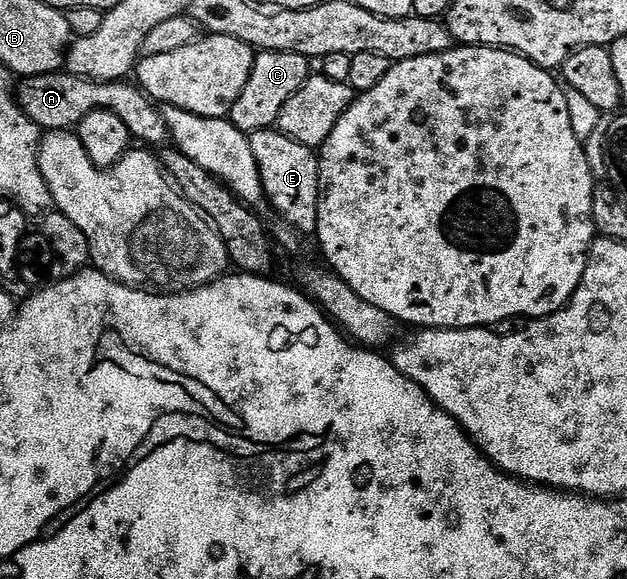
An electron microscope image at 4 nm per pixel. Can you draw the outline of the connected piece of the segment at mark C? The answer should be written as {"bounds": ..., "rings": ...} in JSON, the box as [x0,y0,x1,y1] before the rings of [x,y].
{"bounds":[232,51,310,133],"rings":[[[262,51],[256,55],[256,60],[250,73],[250,81],[246,81],[246,89],[234,101],[232,124],[245,133],[267,131],[276,127],[278,117],[282,113],[282,105],[302,89],[310,74],[310,60],[298,53],[278,53],[277,51]]]}

